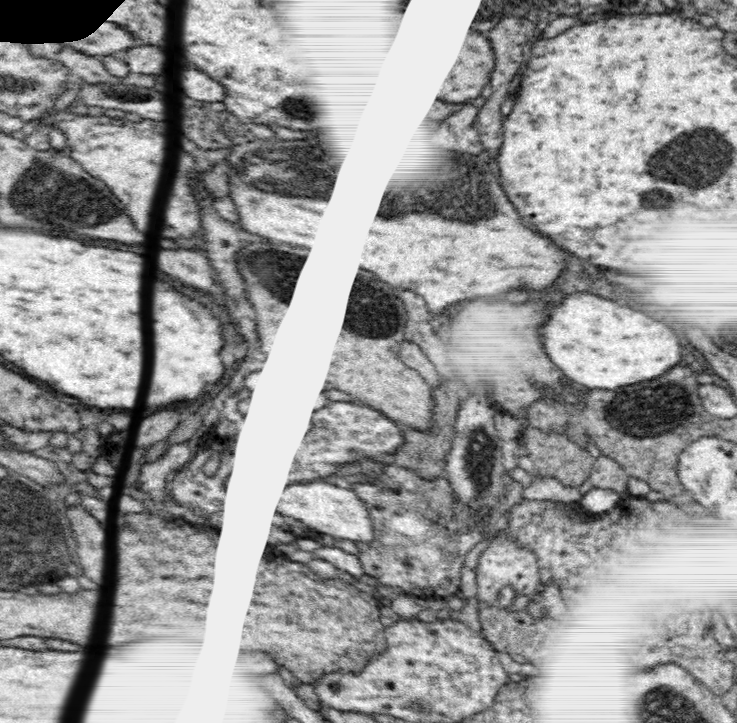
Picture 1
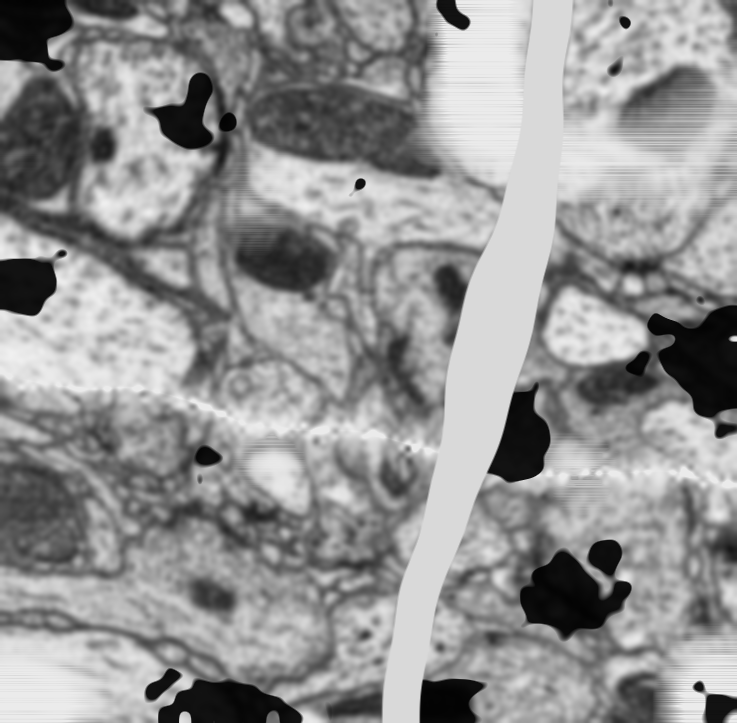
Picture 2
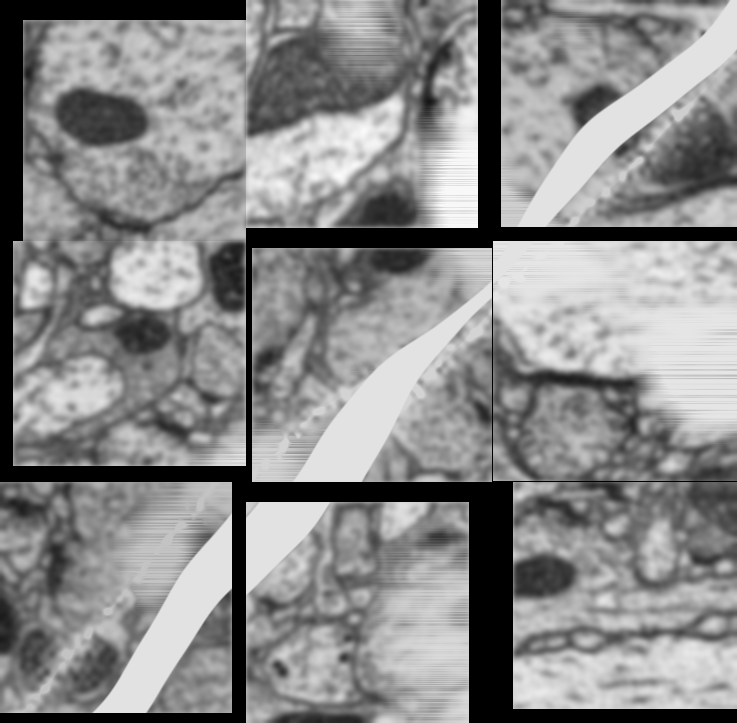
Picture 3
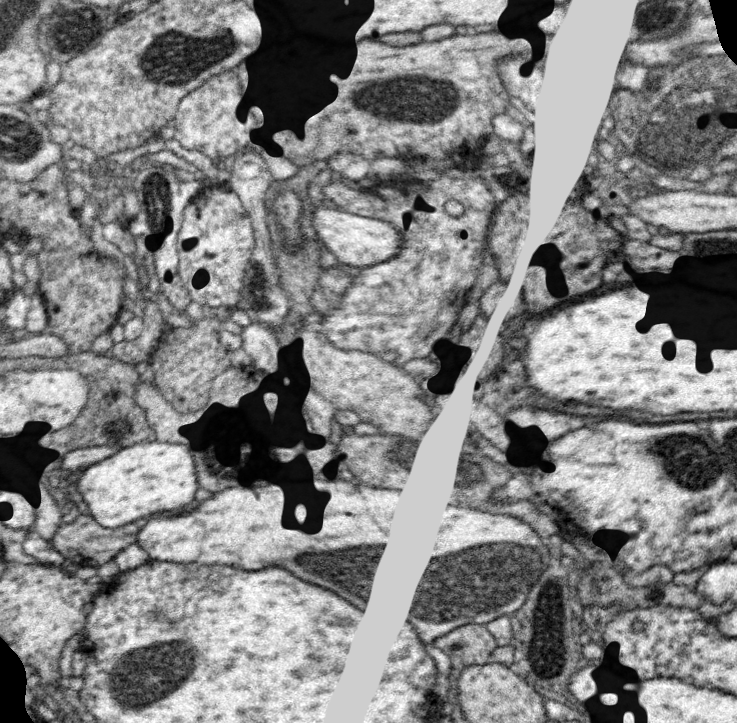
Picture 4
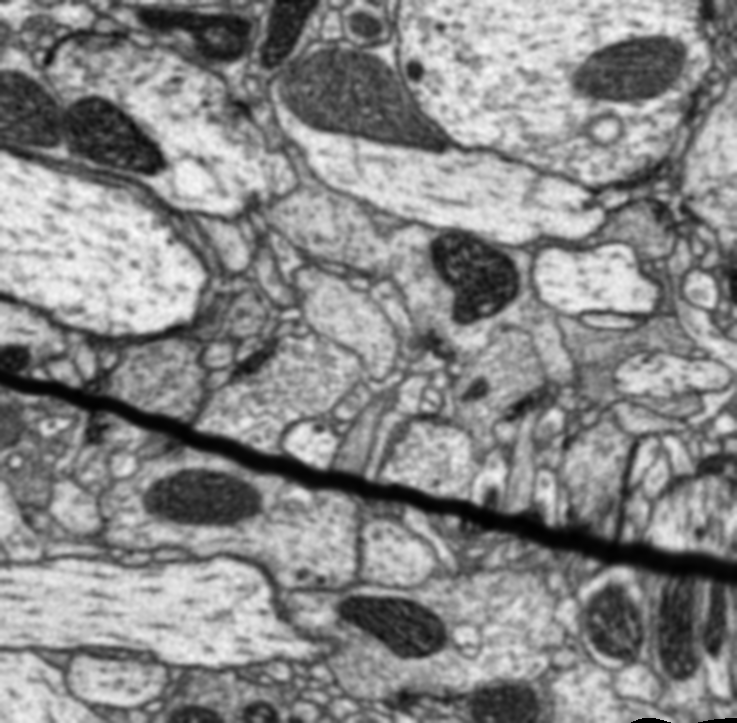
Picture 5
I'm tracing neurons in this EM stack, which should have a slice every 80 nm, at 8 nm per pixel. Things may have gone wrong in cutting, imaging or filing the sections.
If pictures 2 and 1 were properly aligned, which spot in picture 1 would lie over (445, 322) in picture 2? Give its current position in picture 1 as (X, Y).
(519, 365)

